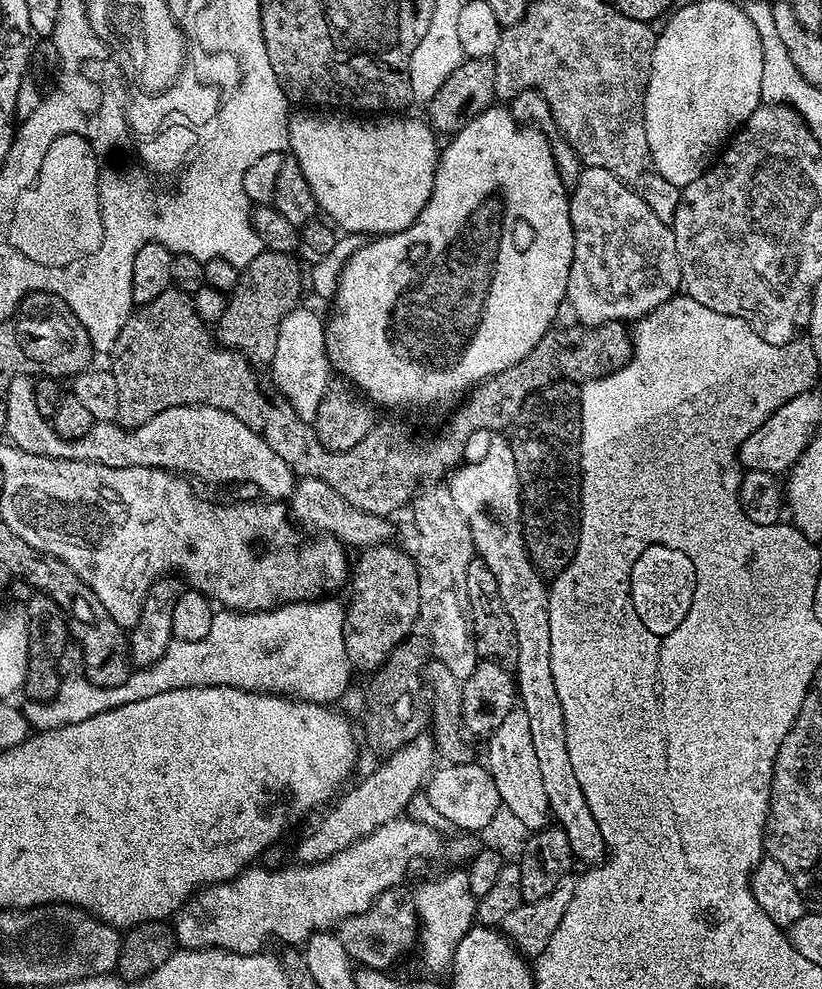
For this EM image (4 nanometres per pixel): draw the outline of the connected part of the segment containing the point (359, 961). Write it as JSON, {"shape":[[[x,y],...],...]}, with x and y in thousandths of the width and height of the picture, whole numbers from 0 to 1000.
{"shape":[[[483,896],[466,902],[448,919],[440,924],[431,924],[421,928],[411,935],[411,945],[416,957],[421,957],[421,965],[427,967],[434,976],[446,979],[461,979],[464,981],[476,980],[476,975],[485,969],[490,963],[502,962],[504,956],[509,950],[509,927],[506,924],[505,913],[491,903],[490,897]]]}

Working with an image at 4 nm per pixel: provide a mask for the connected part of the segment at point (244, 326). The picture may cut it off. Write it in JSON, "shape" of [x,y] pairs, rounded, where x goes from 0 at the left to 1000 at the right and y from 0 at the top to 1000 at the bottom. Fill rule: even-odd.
{"shape":[[[322,254],[309,261],[308,265],[292,272],[290,289],[277,301],[275,317],[270,317],[266,328],[262,329],[260,339],[274,352],[286,352],[293,356],[308,370],[330,369],[333,353],[338,350],[338,330],[343,330],[343,322],[353,317],[353,313],[366,310],[365,303],[365,269],[354,256]]]}

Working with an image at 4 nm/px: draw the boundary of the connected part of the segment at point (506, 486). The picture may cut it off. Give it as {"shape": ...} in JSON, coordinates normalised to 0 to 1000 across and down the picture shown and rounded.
{"shape":[[[608,439],[600,440],[595,445],[599,446],[589,462],[575,469],[561,468],[544,482],[543,491],[557,516],[562,516],[572,528],[579,562],[596,572],[596,580],[601,580],[601,588],[606,588],[606,601],[611,601],[616,621],[620,621],[620,629],[625,629],[625,641],[630,641],[630,665],[625,668],[630,712],[645,726],[645,746],[650,746],[650,763],[659,782],[659,799],[664,799],[667,820],[689,843],[697,867],[702,871],[712,870],[712,875],[724,876],[736,869],[737,858],[732,839],[727,839],[727,831],[723,823],[718,823],[718,815],[713,815],[713,803],[708,803],[708,795],[703,795],[698,775],[693,771],[693,760],[689,758],[684,710],[679,710],[674,681],[669,679],[668,592],[647,571],[642,553],[637,551],[633,484],[623,450]]]}

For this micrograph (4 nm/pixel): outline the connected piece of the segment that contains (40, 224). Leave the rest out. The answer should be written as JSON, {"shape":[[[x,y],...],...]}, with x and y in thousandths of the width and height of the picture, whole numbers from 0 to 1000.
{"shape":[[[73,133],[68,135],[71,144],[51,160],[51,168],[43,175],[41,185],[34,196],[27,198],[22,206],[19,226],[15,233],[17,245],[41,263],[56,267],[80,267],[114,251],[129,251],[131,229],[129,229],[129,198],[127,184],[119,178],[119,154],[112,138],[100,133]]]}

